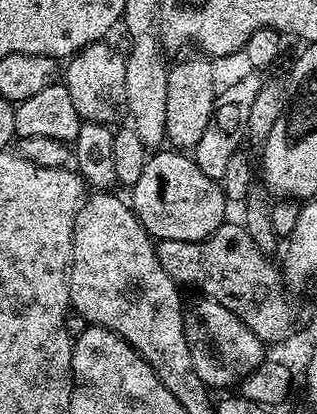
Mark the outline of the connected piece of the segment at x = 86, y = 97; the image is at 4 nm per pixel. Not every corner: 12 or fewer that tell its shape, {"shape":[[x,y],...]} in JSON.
{"shape":[[107,42],[66,61],[82,121],[124,118],[126,62]]}

